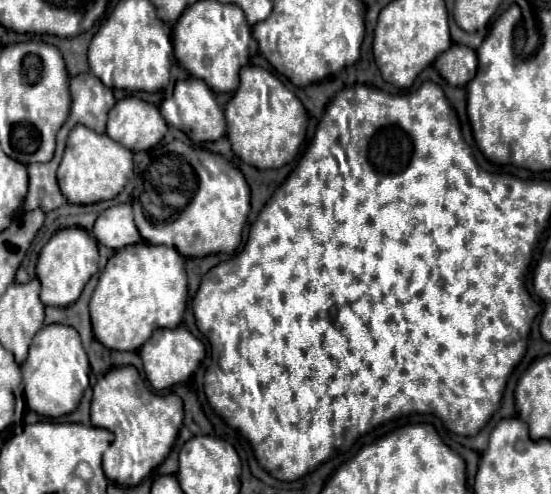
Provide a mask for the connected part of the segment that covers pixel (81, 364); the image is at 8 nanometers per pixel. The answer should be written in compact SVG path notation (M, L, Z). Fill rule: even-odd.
M66 325L42 327L32 339L28 359L22 363L22 383L27 408L44 417L62 417L72 413L88 387L88 373L90 365L78 331Z

